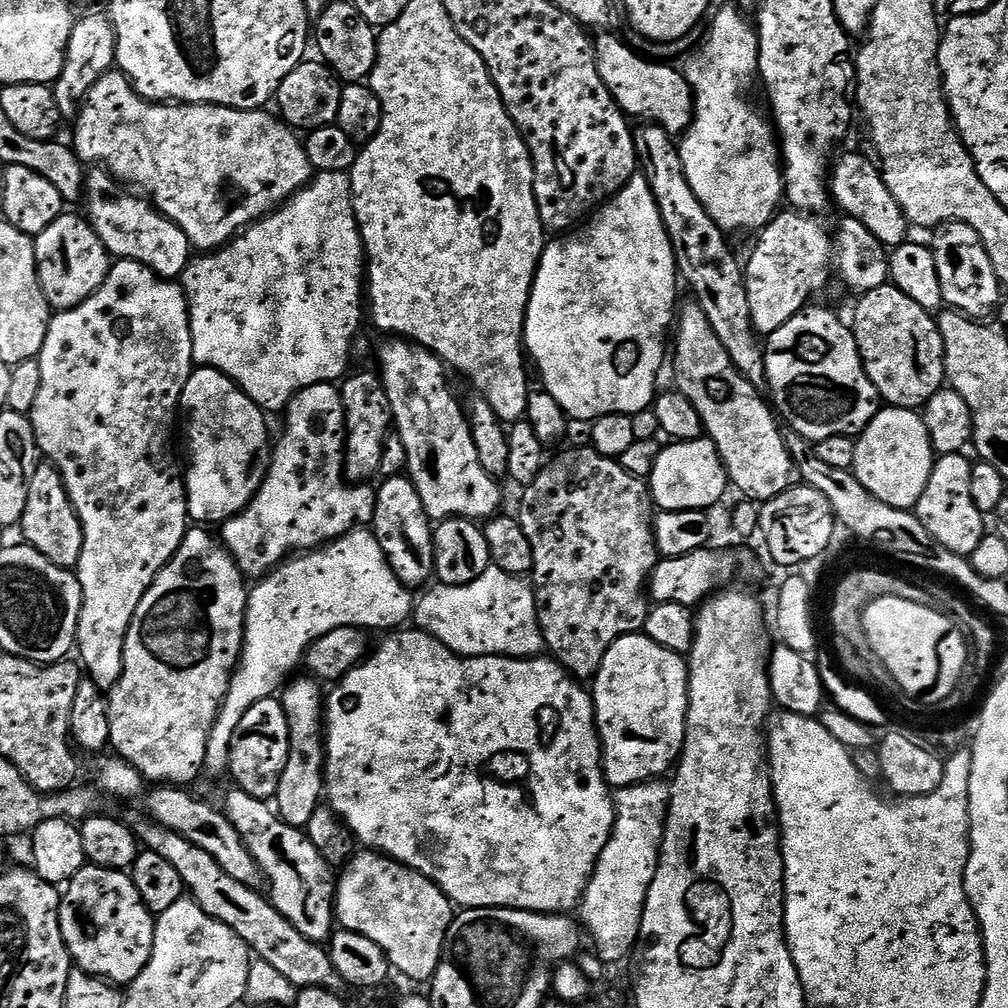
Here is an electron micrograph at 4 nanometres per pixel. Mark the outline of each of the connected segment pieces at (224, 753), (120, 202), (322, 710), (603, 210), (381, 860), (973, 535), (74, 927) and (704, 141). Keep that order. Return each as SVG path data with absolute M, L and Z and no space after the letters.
M361 526L353 528L345 536L332 540L315 550L293 555L272 569L267 576L257 579L251 585L244 619L244 645L240 651L240 662L232 672L232 681L228 684L226 698L220 704L220 713L208 734L205 769L210 773L228 772L230 758L230 742L234 738L234 730L238 730L238 722L246 715L246 710L254 706L254 702L275 697L285 687L286 681L293 675L292 671L301 667L308 647L318 638L330 634L330 630L339 628L358 628L369 630L377 628L380 634L389 630L400 630L414 616L414 592L407 588L384 557L382 546L378 542L375 531Z
M107 170L87 173L84 196L88 200L87 219L106 246L109 257L145 264L151 272L165 278L183 277L184 268L194 256L192 243L174 221L159 212L155 204L129 190Z
M293 679L282 692L282 703L290 726L290 754L274 797L274 808L280 819L301 830L307 829L310 818L314 818L314 810L322 807L326 731L326 700L322 692L320 696L321 685L315 679L303 679Z
M643 174L632 176L630 182L626 182L623 190L617 192L611 200L607 201L587 221L587 224L588 228L581 227L571 234L549 239L545 243L544 253L532 283L532 293L530 294L528 313L524 323L524 346L531 363L532 360L536 363L536 368L540 371L541 378L544 379L544 384L542 384L543 391L553 396L554 401L557 402L568 418L573 421L574 419L585 420L585 422L591 422L610 414L622 414L623 416L636 418L639 417L639 412L644 412L647 408L649 411L653 407L658 395L656 379L659 378L660 367L664 364L664 343L667 340L669 343L670 340L668 327L671 324L673 327L674 321L678 316L678 303L676 304L676 284L678 285L676 255L672 249L670 238L666 234L666 226L662 222L660 207L650 190L650 182Z
M360 850L344 865L336 882L336 918L346 932L357 932L374 942L388 956L388 963L412 980L431 981L438 970L446 934L454 919L454 905L433 880L397 860L371 850Z
M964 454L940 456L933 463L926 490L916 503L914 511L922 526L926 526L926 530L930 530L934 539L946 546L946 550L968 558L974 550L978 550L978 542L982 542L986 534L986 516L978 510L978 506L974 506L974 498L970 494L970 470L973 461L967 460L966 457Z
M85 866L63 889L60 902L60 929L75 967L83 972L89 972L100 980L107 980L109 984L130 986L136 981L138 974L146 970L146 962L150 962L150 954L154 950L156 920L142 902L127 871L115 872L109 868Z
M735 3L732 4L724 4L711 13L712 29L708 32L708 41L704 49L693 58L692 65L686 68L688 84L694 97L694 111L692 124L683 133L678 147L682 166L686 170L686 182L690 182L690 190L698 194L698 202L702 202L706 214L710 214L710 218L714 218L716 225L726 234L756 234L775 218L781 207L780 200L782 204L786 196L782 152L773 125L767 119L764 121L759 110L747 100L752 79L757 79L760 70L760 34L757 25L753 21L751 24L744 17L747 15Z

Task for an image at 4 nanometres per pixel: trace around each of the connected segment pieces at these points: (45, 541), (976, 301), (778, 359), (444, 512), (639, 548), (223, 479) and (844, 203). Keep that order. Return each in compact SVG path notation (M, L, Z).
M47 462L37 463L34 478L30 478L30 494L26 494L26 510L18 528L19 531L24 531L23 539L31 548L50 558L50 562L69 570L79 565L84 531L70 502L60 471L54 465Z
M948 220L934 229L931 236L930 247L934 254L934 266L938 266L938 282L942 282L945 305L977 322L991 317L1002 303L1002 285L978 230L966 222Z
M812 307L766 336L764 378L771 407L787 427L807 440L834 438L834 434L859 437L880 411L880 395L866 374L851 327L830 309Z
M403 338L389 341L380 348L378 372L390 398L395 431L406 446L407 475L422 498L428 519L487 521L501 511L499 483L478 458L465 409L448 389L444 361L421 344Z
M584 446L584 448L572 448L569 452L564 452L561 456L554 457L553 460L551 457L538 474L538 478L534 478L534 482L527 485L523 492L524 497L520 500L518 519L522 530L526 534L526 538L530 538L530 550L534 554L530 580L536 593L536 613L538 614L538 622L544 635L547 651L559 663L563 664L573 677L579 678L584 682L591 681L595 677L596 671L600 668L600 663L606 654L606 650L610 650L610 646L614 642L618 642L618 638L639 633L643 629L650 611L650 597L646 589L648 581L652 579L652 572L657 564L660 563L662 557L656 548L656 535L652 529L654 503L649 493L649 485L641 477L627 472L620 465L619 459L603 456L590 446Z
M197 367L190 374L190 378L186 382L186 386L182 390L182 398L178 409L179 415L182 417L182 424L188 427L188 452L192 455L192 465L186 468L186 487L188 490L188 518L189 521L195 522L200 526L223 525L224 521L229 520L231 516L236 516L248 505L255 497L256 491L262 486L262 482L268 473L268 466L272 462L273 441L268 441L268 424L266 414L256 403L243 392L239 386L229 378L226 374L222 374L213 368Z
M852 152L840 161L833 163L830 168L830 196L844 211L845 217L862 222L874 238L891 250L909 239L910 225L902 206L898 206L898 198L886 186L883 175L875 163L872 164L864 156Z

